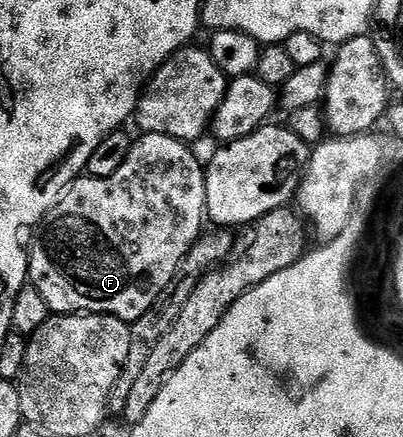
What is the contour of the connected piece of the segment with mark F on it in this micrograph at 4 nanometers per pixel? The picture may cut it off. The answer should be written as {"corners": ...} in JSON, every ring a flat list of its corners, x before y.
{"corners":[[140,134,132,142,129,149,129,157,125,157,125,162,121,164,121,169,113,173,113,177,93,177,87,175,80,177,59,196,59,199,37,225,34,232,35,244,29,247,29,283,45,297,49,309,56,315,73,315,76,313,90,313,92,315,112,315,128,325,136,323,149,309,153,309,153,301,165,293,169,281,173,281,173,273,177,273,177,265,189,253,192,245,199,240,199,236,205,230,205,216,207,206,205,205,205,167,194,155,192,148,188,144,177,141,173,137,164,135,144,135]]}

